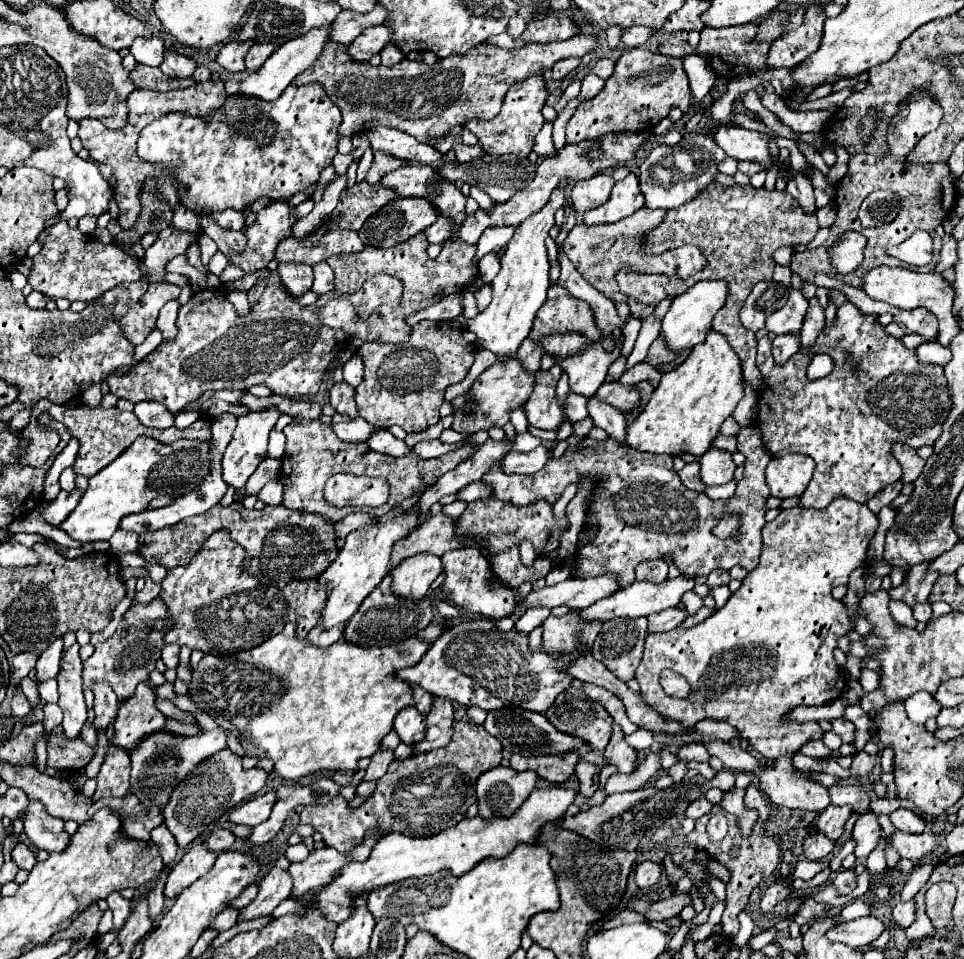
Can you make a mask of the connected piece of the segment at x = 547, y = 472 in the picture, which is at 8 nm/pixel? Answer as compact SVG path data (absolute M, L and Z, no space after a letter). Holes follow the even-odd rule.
M746 426L738 432L738 450L746 456L744 480L736 486L736 494L722 502L710 500L706 494L688 490L672 468L672 456L668 454L644 454L620 446L614 438L596 442L582 438L576 446L570 446L558 460L548 462L544 470L534 476L506 474L500 462L494 462L482 476L482 484L490 486L490 496L514 506L530 506L538 500L556 504L568 484L580 484L584 478L598 478L592 488L592 500L588 500L586 520L596 518L598 528L592 542L578 548L574 576L592 578L604 574L616 574L618 586L626 588L634 582L634 568L644 560L670 558L674 566L686 576L706 576L716 568L730 570L732 566L744 566L754 570L758 566L762 536L760 530L766 524L766 498L770 494L766 486L766 466L772 460L768 448L764 448L762 434L756 426ZM724 512L738 514L740 526L736 536L722 540L712 534L712 528L722 520Z

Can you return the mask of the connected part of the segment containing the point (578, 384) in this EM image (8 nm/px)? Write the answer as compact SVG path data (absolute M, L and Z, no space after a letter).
M592 342L592 346L580 350L580 354L564 360L564 370L568 372L570 384L572 384L572 392L580 394L580 396L594 396L596 388L606 380L606 372L608 366L612 364L612 360L616 360L618 350L614 348L614 352L606 352L602 350L600 342Z

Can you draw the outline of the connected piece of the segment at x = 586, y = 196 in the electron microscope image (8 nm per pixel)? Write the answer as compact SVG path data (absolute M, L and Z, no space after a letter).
M600 172L588 180L580 180L572 188L572 210L582 214L586 210L598 208L610 198L610 190L614 186L614 180L608 172Z

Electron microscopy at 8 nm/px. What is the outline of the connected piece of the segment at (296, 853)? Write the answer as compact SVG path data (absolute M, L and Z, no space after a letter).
M300 842L300 844L296 844L296 846L288 846L288 850L286 850L286 858L290 860L290 862L302 862L302 860L306 860L308 858L308 848Z

